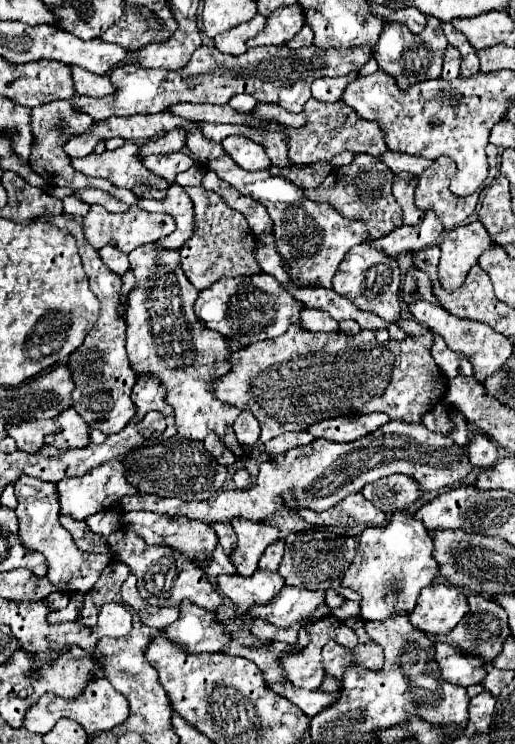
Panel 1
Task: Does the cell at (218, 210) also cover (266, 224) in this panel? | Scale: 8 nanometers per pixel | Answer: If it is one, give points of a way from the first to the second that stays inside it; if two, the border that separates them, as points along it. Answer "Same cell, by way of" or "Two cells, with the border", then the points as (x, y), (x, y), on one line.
Two cells, with the border (202, 185), (203, 188), (219, 194), (227, 203), (227, 206), (243, 214), (249, 223), (249, 228), (251, 228), (252, 233), (256, 237)

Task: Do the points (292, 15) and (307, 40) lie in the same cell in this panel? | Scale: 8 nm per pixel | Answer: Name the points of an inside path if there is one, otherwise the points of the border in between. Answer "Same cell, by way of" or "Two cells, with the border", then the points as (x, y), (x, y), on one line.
Two cells, with the border (287, 45), (287, 42), (289, 42), (289, 40), (293, 36), (295, 36), (295, 34), (297, 34), (297, 32), (300, 32), (301, 28), (306, 23)

